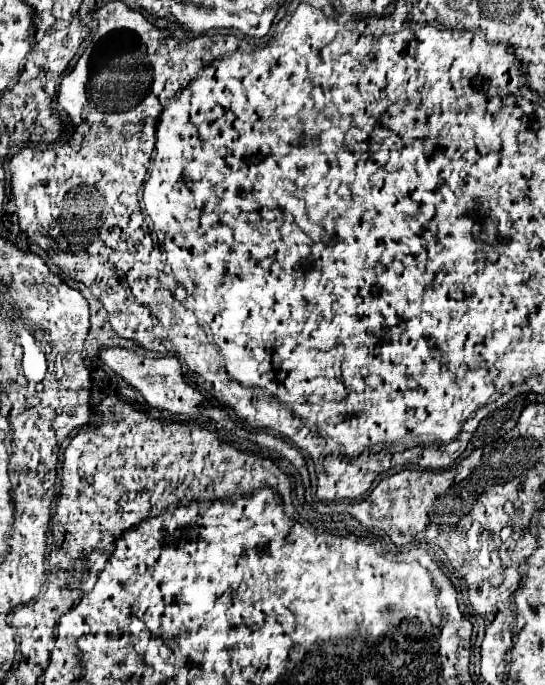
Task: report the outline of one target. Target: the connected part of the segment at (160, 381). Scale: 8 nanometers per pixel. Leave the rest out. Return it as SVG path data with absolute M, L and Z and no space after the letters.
M103 346L99 348L99 358L115 370L121 378L125 378L133 388L137 388L149 406L161 408L173 414L193 414L193 408L199 408L203 404L203 398L197 390L193 390L189 384L185 384L181 364L177 356L171 358L147 358L141 356L129 348L123 346Z

